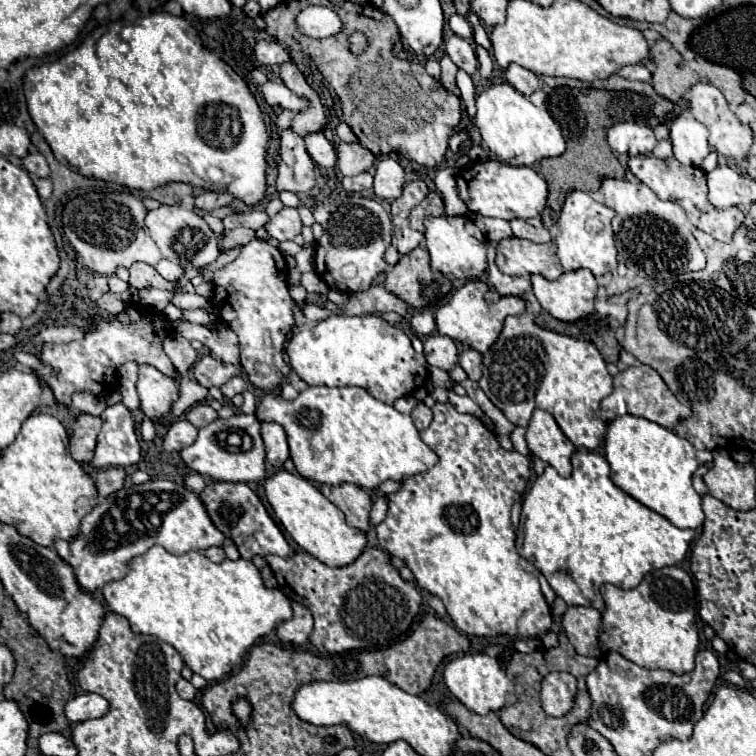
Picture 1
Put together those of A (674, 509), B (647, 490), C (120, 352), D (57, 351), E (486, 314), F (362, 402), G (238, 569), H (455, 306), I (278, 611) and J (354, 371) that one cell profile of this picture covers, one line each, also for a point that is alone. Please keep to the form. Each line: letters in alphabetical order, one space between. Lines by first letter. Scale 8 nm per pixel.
A B
C D
E H
F
G I
J

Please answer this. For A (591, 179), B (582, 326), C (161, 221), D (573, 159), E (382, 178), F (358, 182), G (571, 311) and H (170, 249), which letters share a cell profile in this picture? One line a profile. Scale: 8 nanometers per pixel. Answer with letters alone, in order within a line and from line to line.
A D
B
C H
E
F
G

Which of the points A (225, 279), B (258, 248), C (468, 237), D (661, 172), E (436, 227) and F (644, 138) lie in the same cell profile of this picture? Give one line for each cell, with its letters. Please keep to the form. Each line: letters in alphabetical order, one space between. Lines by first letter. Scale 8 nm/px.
A B
C E
D
F

